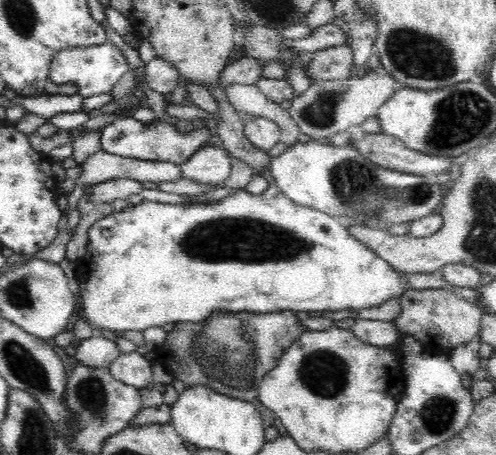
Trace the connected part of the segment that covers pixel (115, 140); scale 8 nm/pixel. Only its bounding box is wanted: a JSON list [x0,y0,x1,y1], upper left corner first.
[101,117,211,164]

